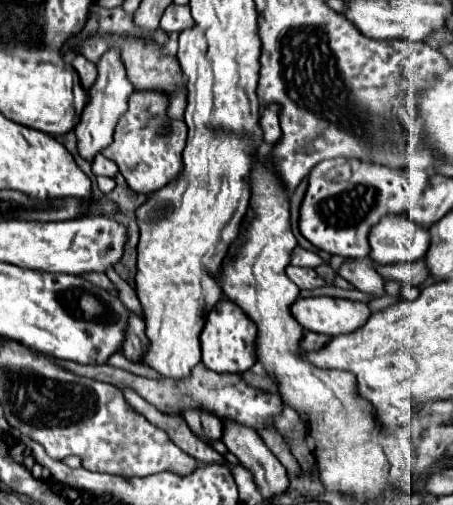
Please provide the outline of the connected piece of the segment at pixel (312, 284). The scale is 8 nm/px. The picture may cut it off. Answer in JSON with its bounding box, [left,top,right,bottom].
[285,265,323,289]

